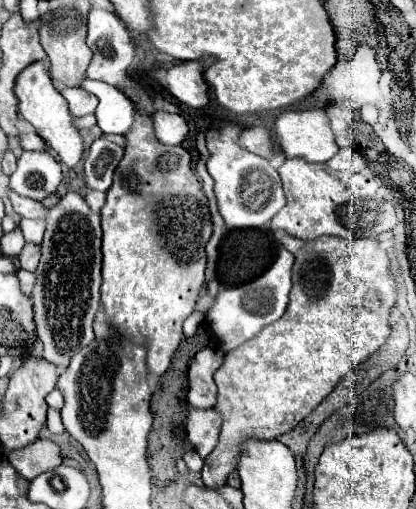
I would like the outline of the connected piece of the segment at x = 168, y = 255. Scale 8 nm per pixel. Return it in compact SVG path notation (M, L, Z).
M134 107L134 125L124 135L124 157L116 167L114 183L108 189L106 203L102 207L102 305L106 317L122 333L136 343L148 345L148 371L160 377L172 361L172 353L178 349L184 319L194 311L198 291L204 285L206 269L206 243L212 235L212 219L208 211L208 199L202 191L198 175L192 171L192 157L180 145L164 145L154 135L152 115Z

